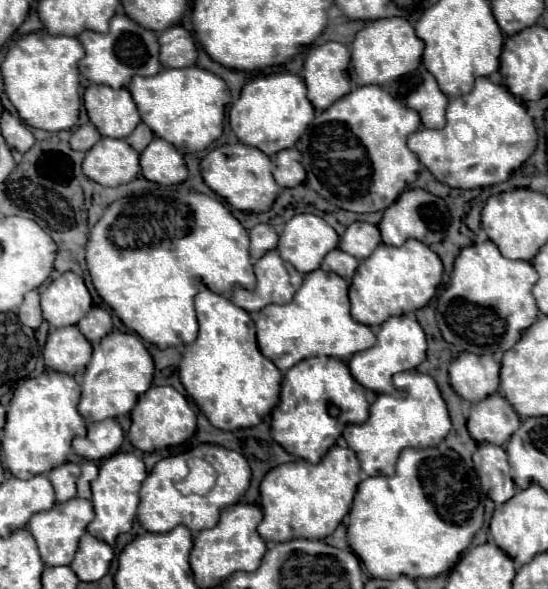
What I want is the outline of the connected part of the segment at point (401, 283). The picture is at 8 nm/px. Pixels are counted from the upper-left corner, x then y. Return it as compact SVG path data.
M411 239L401 247L389 247L385 243L381 243L375 253L371 253L371 257L363 259L359 263L359 269L351 281L349 287L349 299L351 299L351 315L355 321L369 325L369 327L377 327L381 323L385 323L389 317L393 315L403 315L409 311L417 311L421 307L425 307L433 295L437 293L437 285L441 283L441 275L443 275L443 263L437 257L437 253L433 253L425 243Z

